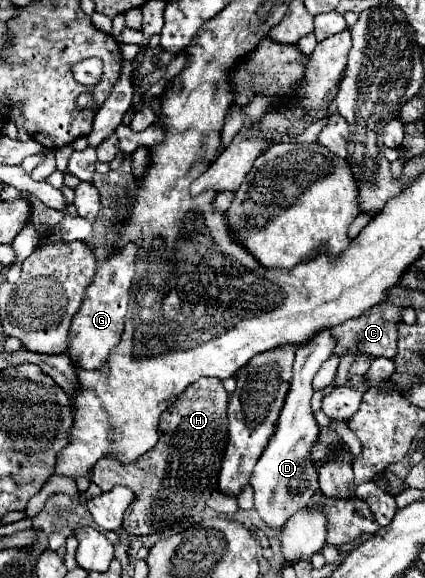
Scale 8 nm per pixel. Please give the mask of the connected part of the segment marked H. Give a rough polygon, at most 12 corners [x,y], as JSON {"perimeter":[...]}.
{"perimeter":[[201,378],[137,462],[101,458],[125,484],[123,528],[147,536],[205,508],[227,448],[227,390]]}

